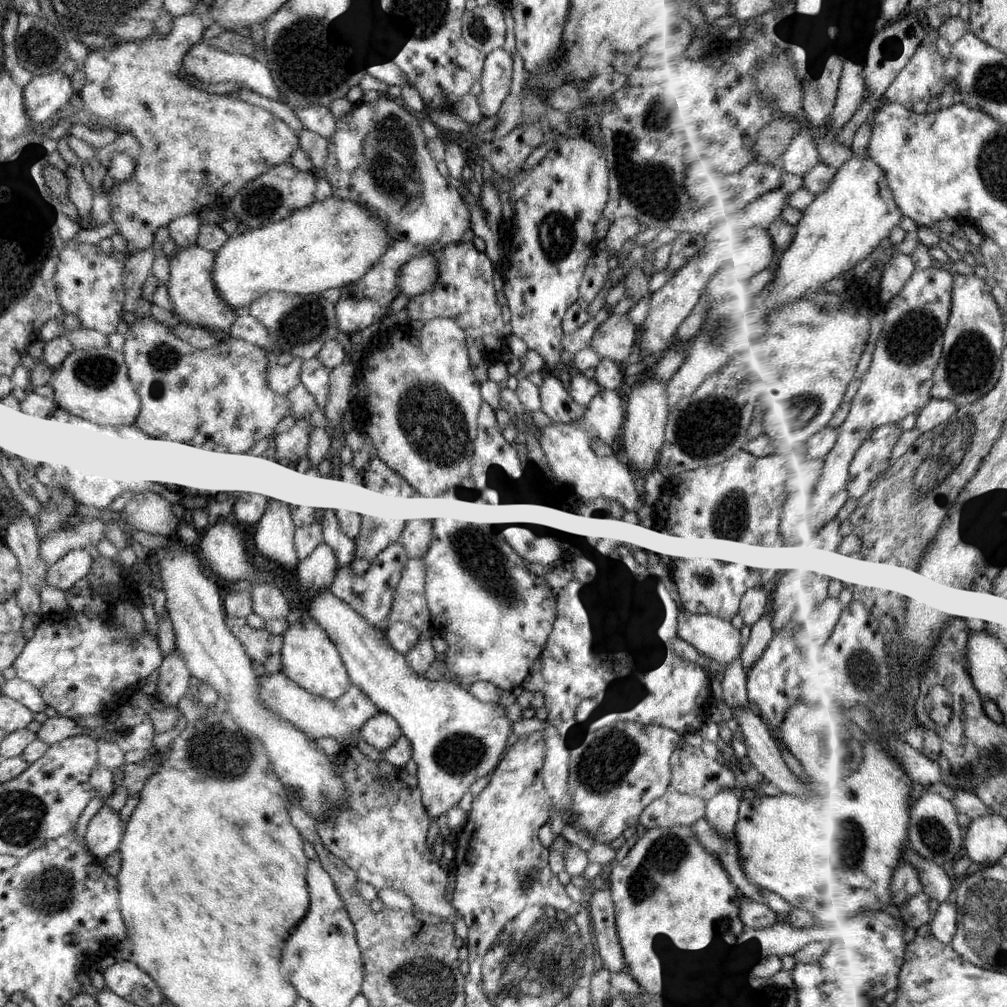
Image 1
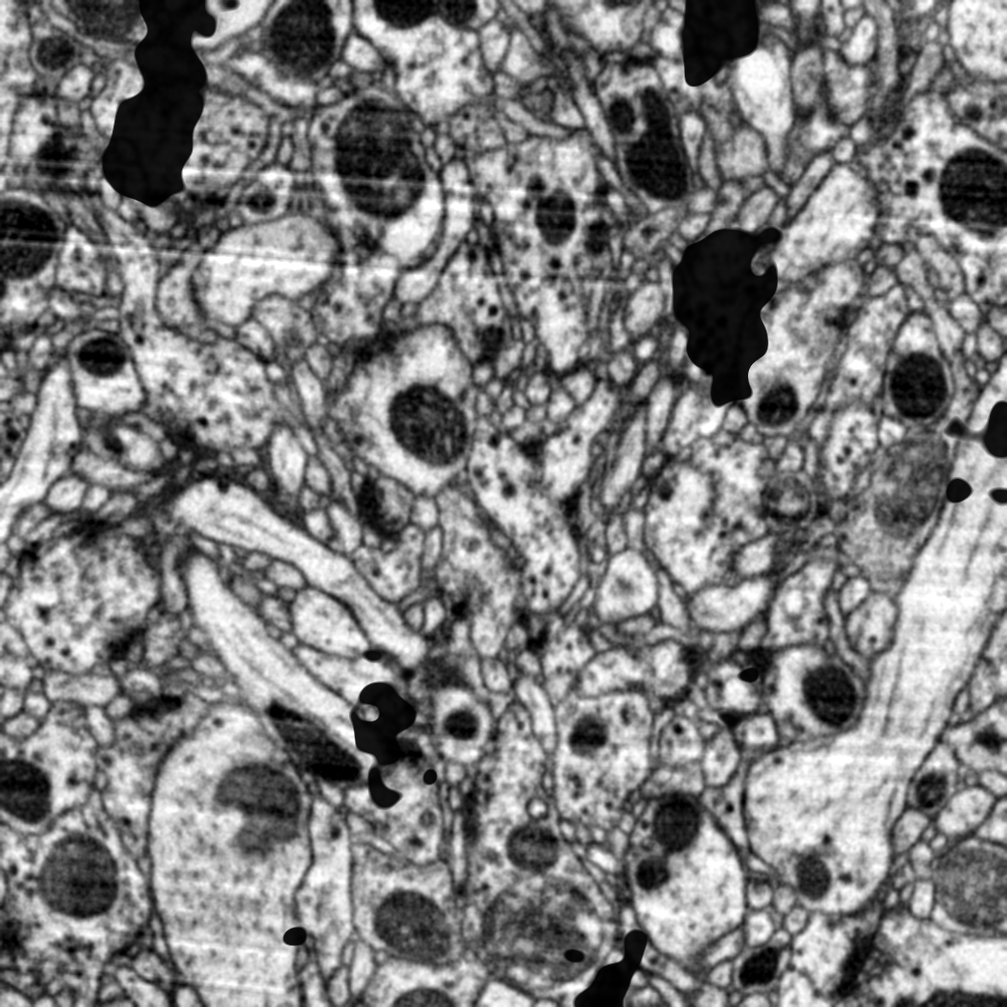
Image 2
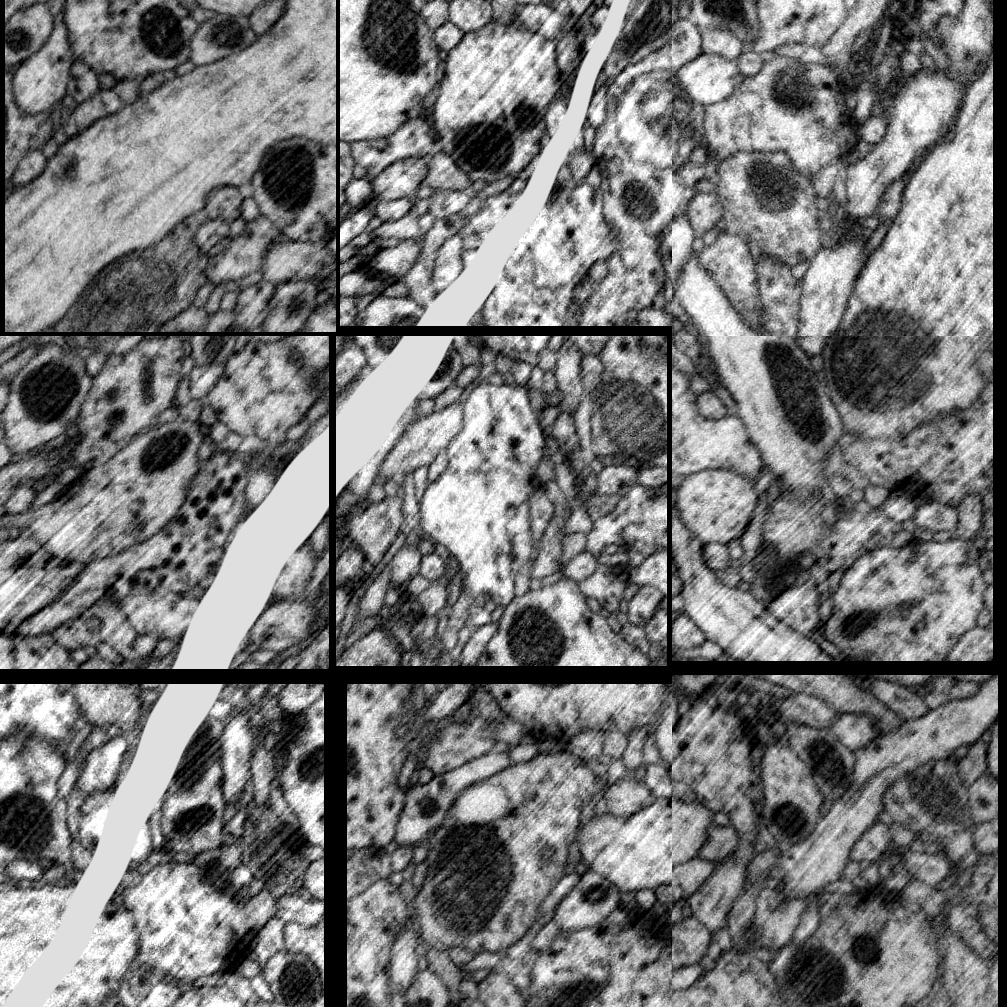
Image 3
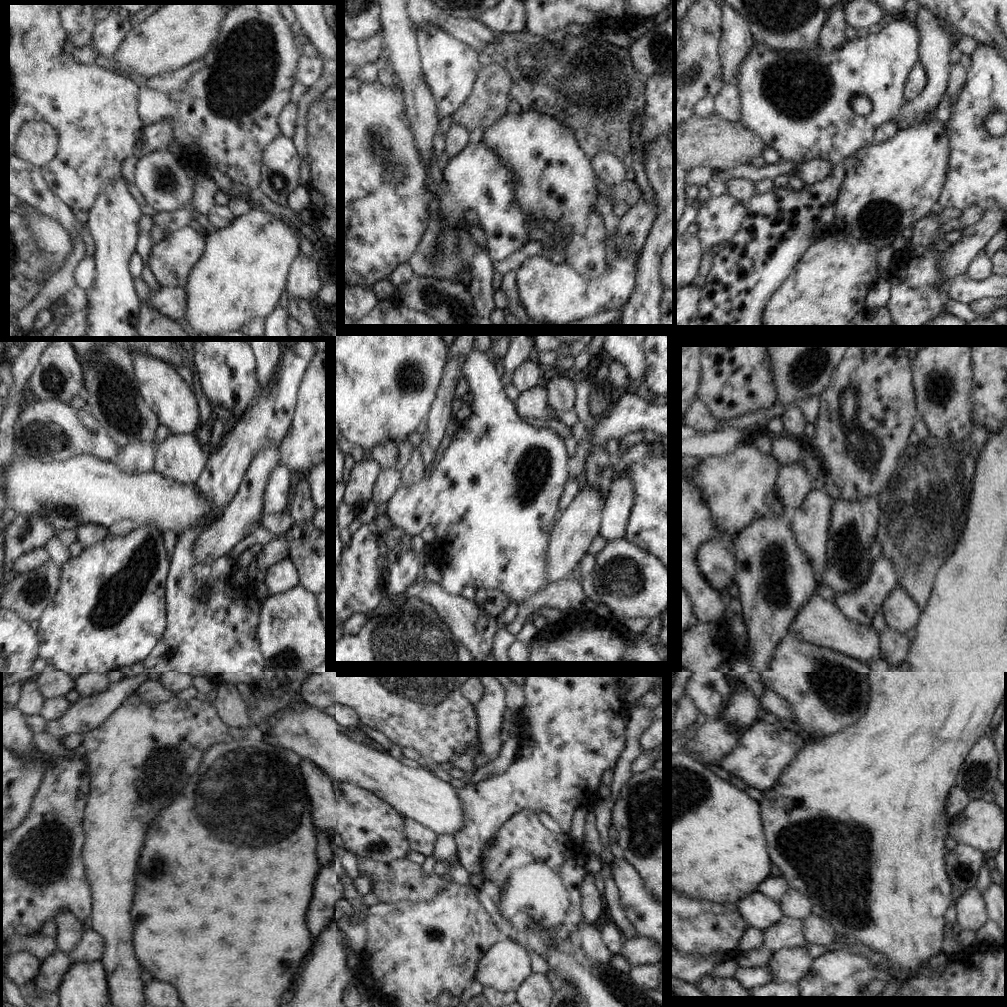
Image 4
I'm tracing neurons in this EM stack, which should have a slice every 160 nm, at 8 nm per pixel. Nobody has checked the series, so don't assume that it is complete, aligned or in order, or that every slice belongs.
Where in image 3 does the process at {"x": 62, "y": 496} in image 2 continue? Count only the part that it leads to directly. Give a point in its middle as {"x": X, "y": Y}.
{"x": 852, "y": 730}

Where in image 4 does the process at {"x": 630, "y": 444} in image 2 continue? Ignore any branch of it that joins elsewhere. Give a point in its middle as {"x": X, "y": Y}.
{"x": 579, "y": 526}

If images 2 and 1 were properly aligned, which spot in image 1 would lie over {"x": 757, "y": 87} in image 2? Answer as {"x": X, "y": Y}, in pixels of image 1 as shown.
{"x": 767, "y": 76}

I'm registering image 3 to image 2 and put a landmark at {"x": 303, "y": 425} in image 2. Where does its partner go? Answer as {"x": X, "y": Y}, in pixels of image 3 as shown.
{"x": 662, "y": 692}

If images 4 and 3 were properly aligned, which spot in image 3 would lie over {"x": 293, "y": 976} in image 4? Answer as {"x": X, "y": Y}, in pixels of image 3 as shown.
{"x": 922, "y": 170}

